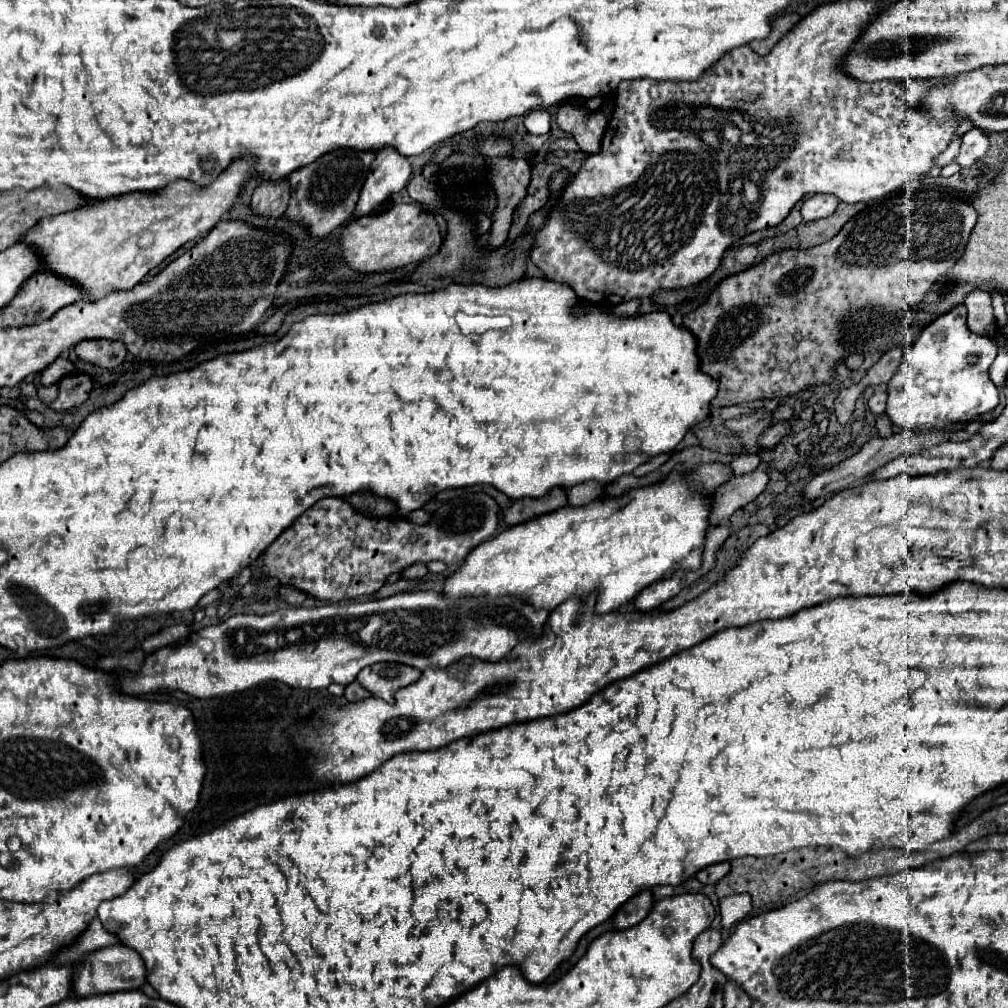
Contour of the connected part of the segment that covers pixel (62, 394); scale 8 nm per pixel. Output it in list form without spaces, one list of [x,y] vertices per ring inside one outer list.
[[[70,374],[62,382],[58,382],[58,388],[58,398],[50,404],[50,408],[58,412],[68,412],[88,400],[92,390],[92,378],[88,374]]]

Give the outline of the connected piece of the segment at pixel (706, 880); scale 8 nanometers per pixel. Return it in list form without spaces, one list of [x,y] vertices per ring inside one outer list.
[[[720,862],[720,864],[712,864],[704,870],[700,870],[696,874],[696,878],[702,882],[702,884],[716,884],[720,882],[726,874],[730,872],[730,862]]]

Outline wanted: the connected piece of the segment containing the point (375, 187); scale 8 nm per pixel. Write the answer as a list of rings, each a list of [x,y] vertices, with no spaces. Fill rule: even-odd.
[[[384,148],[382,152],[378,152],[362,186],[352,218],[374,212],[384,200],[388,200],[394,192],[400,192],[408,184],[410,174],[412,170],[408,158],[396,154],[394,148]]]

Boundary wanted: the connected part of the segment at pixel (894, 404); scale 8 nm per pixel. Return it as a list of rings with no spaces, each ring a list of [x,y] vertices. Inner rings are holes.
[[[960,304],[948,314],[934,320],[930,326],[926,326],[916,340],[916,344],[910,348],[908,354],[904,354],[904,360],[896,372],[896,376],[888,382],[888,400],[886,400],[886,416],[892,424],[904,428],[904,430],[942,430],[956,422],[970,422],[972,418],[978,418],[990,410],[994,410],[1000,402],[1000,392],[992,384],[988,376],[988,368],[994,362],[998,354],[998,346],[992,338],[972,334],[966,326],[966,308]],[[944,332],[944,340],[936,342],[934,336]],[[968,356],[978,356],[978,364],[970,366]]]

